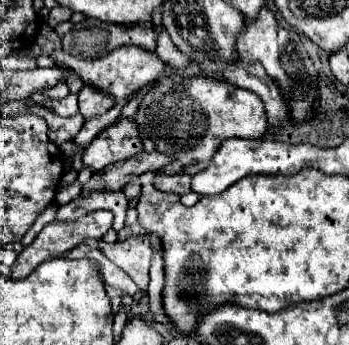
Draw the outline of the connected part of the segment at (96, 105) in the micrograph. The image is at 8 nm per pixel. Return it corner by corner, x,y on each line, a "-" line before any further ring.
83,84
79,92
79,112
83,114
83,118
105,114
115,106
115,102
117,100
113,96
109,96
107,92
101,92
91,84

